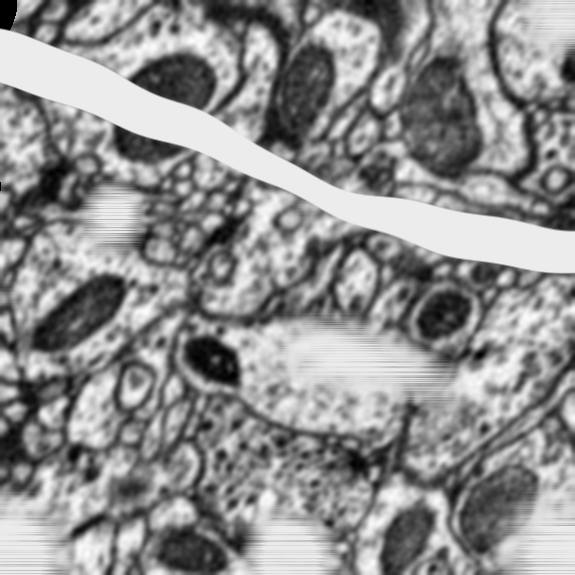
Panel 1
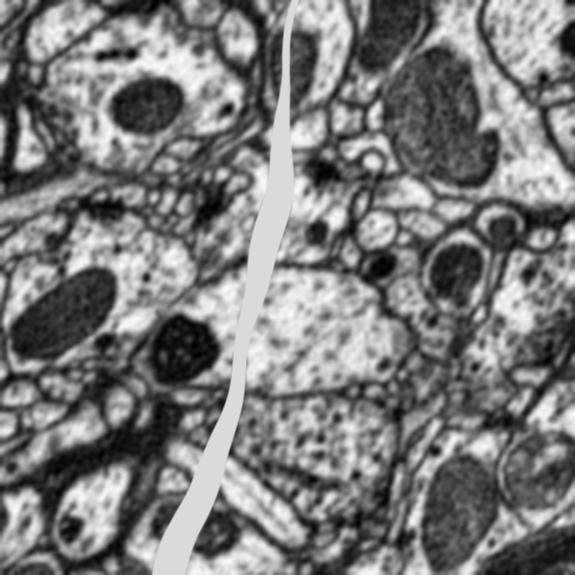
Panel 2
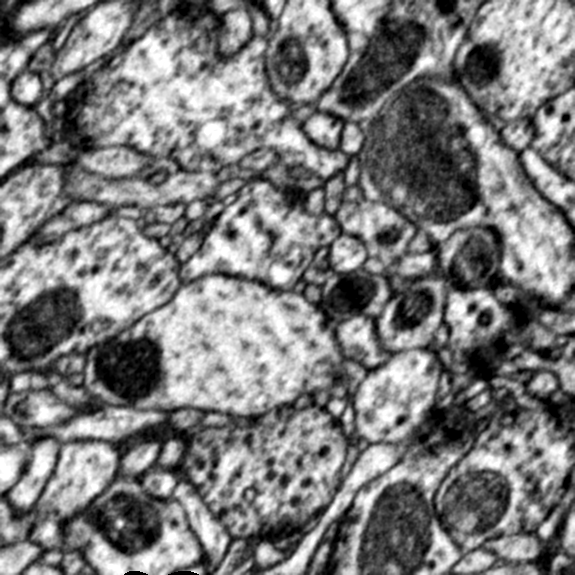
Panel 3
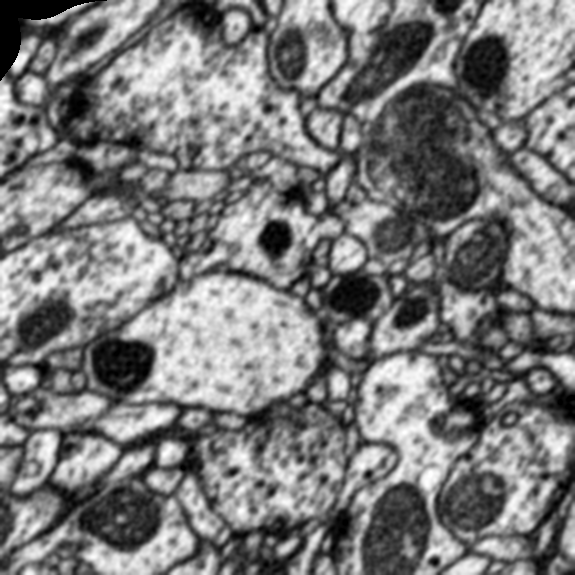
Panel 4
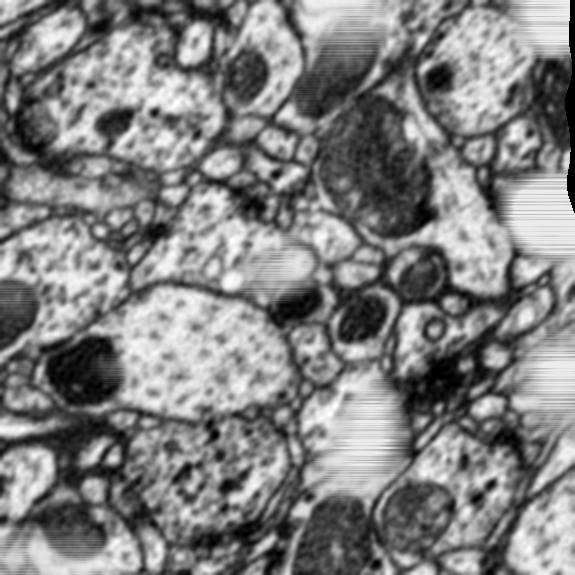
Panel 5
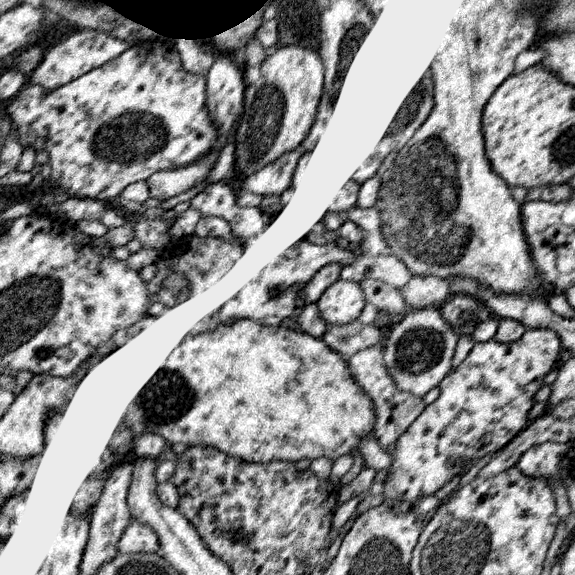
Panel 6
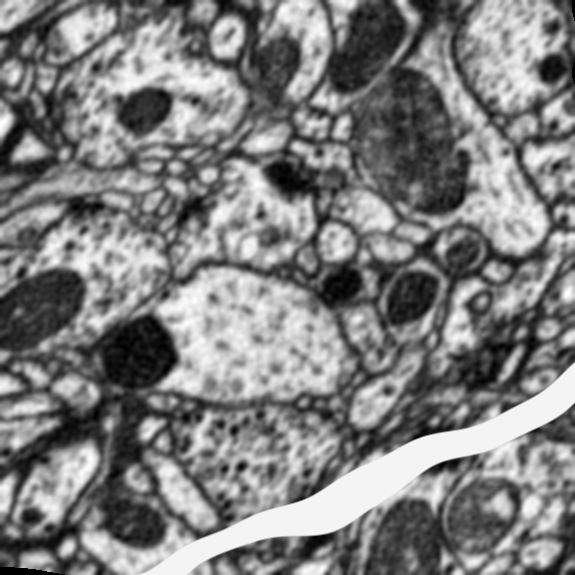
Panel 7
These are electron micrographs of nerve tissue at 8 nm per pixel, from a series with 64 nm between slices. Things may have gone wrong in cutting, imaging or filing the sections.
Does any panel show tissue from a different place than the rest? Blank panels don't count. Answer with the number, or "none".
none

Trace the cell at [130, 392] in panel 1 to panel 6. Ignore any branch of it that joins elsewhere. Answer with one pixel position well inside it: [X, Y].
[35, 298]

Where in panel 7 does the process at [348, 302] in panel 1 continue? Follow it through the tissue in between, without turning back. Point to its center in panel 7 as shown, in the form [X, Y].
[337, 244]

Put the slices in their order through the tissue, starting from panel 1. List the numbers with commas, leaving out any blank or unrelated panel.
1, 6, 2, 7, 5, 3, 4

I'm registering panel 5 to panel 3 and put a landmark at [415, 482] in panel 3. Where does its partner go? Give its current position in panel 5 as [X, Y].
[356, 494]

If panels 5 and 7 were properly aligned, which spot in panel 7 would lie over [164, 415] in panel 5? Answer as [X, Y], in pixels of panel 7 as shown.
[214, 401]

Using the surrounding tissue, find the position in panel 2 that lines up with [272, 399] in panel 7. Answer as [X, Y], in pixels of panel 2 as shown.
[320, 384]

